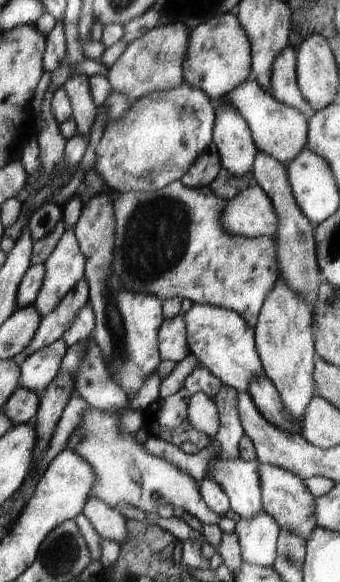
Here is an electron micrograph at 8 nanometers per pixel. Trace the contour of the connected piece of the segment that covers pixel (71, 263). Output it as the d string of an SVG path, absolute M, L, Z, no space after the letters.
M74 227L65 229L52 254L43 263L44 282L33 302L41 318L57 307L85 276L85 255Z

